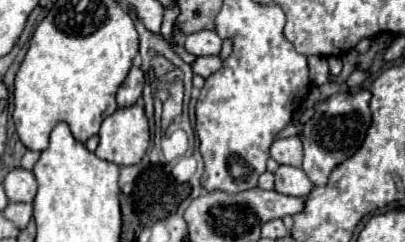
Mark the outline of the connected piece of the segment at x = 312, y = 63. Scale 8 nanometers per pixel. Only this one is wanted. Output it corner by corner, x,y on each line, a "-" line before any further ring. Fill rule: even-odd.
309,57
309,77
317,87
329,81
329,63
325,57

